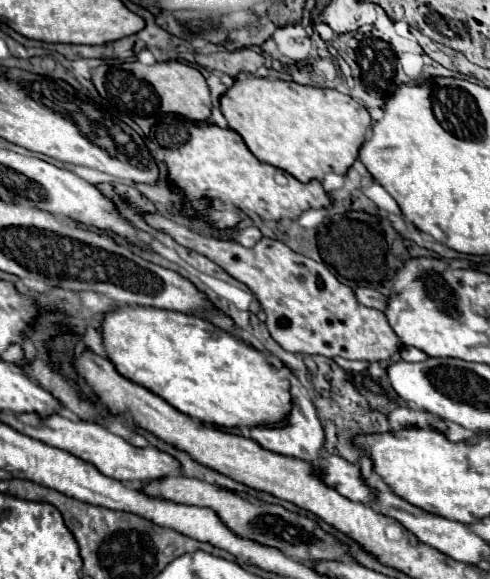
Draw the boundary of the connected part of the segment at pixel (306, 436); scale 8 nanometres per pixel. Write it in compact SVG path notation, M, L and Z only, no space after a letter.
M294 382L292 396L294 396L294 408L292 408L292 414L290 414L286 426L282 426L282 428L252 428L250 436L252 436L254 442L258 442L262 448L266 448L270 452L300 458L300 460L306 460L306 462L314 462L322 456L324 430L322 430L322 424L316 416L312 402L308 400L308 392L300 382Z

